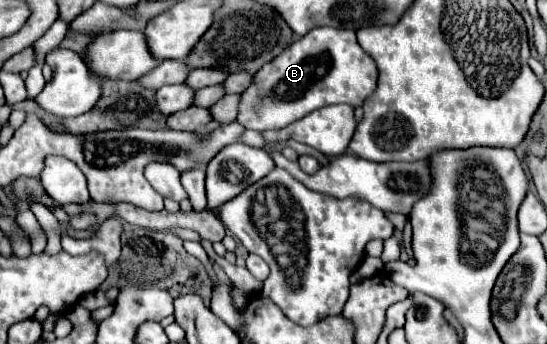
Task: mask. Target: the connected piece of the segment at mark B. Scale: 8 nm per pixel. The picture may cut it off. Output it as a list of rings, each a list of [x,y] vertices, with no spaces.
[[[316,27],[302,39],[284,49],[270,65],[264,65],[250,87],[240,95],[236,121],[246,129],[266,131],[286,127],[318,107],[346,103],[362,107],[374,93],[378,69],[374,59],[358,45],[356,33],[350,29]]]

